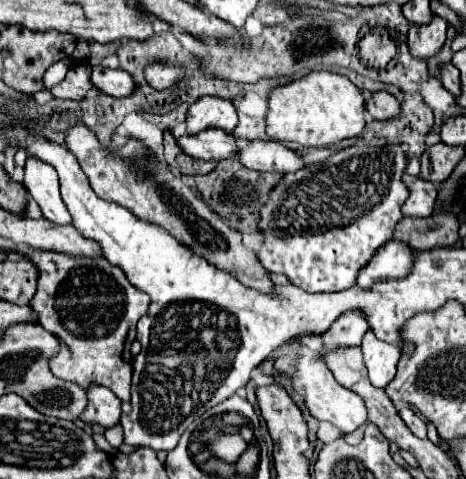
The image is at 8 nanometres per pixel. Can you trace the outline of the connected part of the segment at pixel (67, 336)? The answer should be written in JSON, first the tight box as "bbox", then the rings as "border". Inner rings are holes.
{"bbox":[20,248,150,402],"border":[[[26,248],[20,250],[22,256],[28,256],[38,266],[38,292],[30,300],[30,306],[38,314],[42,328],[52,332],[60,340],[60,352],[50,360],[50,370],[62,380],[70,380],[80,388],[88,390],[92,384],[110,388],[120,400],[130,402],[130,378],[132,378],[132,354],[130,346],[136,338],[136,324],[146,314],[150,298],[148,294],[134,288],[122,270],[110,266],[104,258],[74,258],[48,250]]]}

